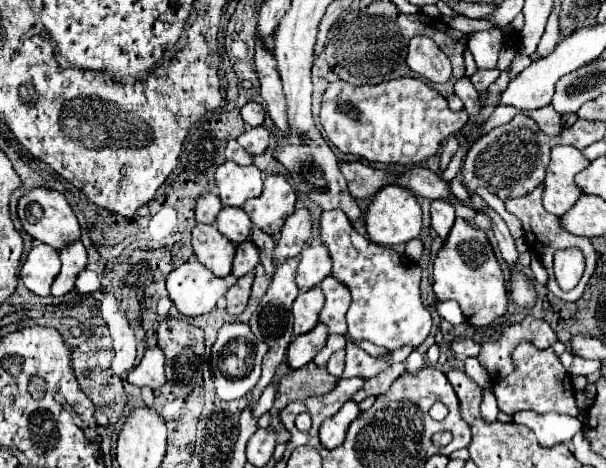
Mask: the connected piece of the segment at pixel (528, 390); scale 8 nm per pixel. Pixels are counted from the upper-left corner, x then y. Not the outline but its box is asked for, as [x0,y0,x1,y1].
[494,341,580,417]

